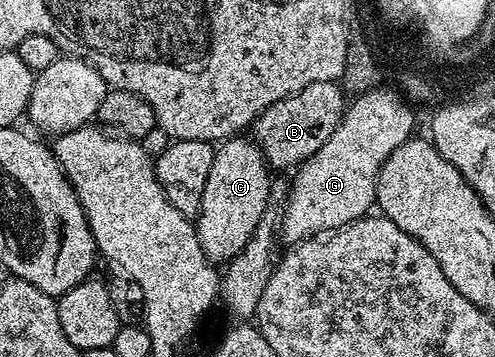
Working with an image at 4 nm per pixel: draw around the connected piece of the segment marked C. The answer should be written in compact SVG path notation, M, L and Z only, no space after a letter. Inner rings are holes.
M243 135L229 137L215 149L213 167L209 167L209 179L205 179L201 195L201 207L193 218L201 251L212 263L226 263L242 251L271 201L273 177L267 160L254 140L245 138Z

